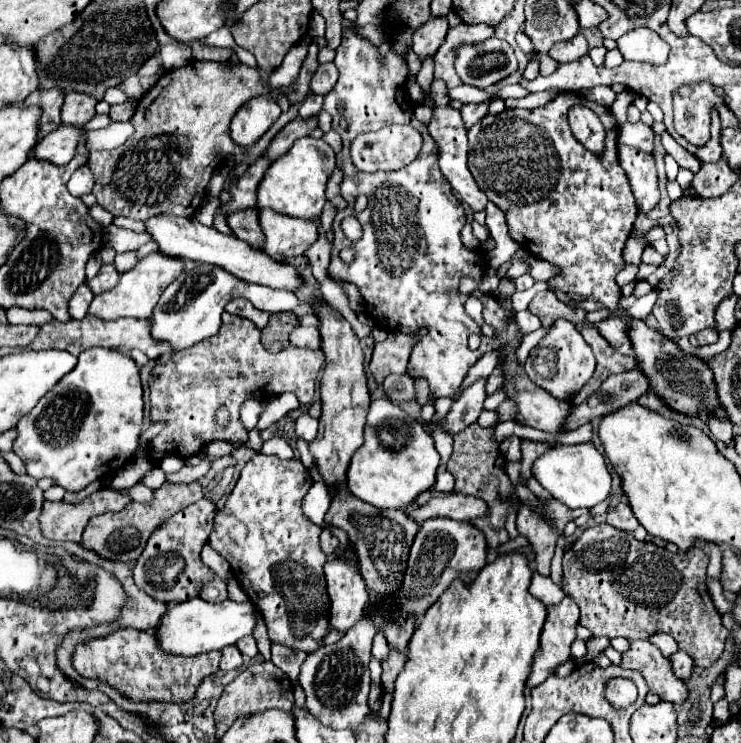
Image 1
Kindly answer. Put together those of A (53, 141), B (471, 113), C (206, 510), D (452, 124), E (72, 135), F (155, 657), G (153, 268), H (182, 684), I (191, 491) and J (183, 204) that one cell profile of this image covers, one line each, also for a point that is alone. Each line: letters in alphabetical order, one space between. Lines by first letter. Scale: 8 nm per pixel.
A E
B
C
D
F H
G
I
J

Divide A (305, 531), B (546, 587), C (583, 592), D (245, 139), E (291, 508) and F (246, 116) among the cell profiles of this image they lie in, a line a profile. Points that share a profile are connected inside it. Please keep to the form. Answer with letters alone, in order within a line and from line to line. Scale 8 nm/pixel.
A E
B
C
D F

